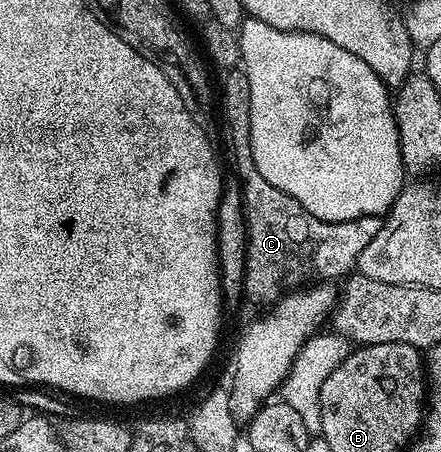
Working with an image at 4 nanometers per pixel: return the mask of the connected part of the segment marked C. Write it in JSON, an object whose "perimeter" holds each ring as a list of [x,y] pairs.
{"perimeter":[[[241,68],[231,69],[225,74],[226,82],[222,85],[222,113],[226,116],[226,129],[230,132],[230,145],[234,148],[234,169],[236,180],[242,191],[242,209],[246,213],[246,284],[244,286],[244,297],[247,302],[255,301],[261,307],[269,307],[275,301],[279,301],[287,293],[293,293],[301,290],[303,287],[309,287],[315,283],[334,283],[339,279],[345,278],[347,275],[355,272],[360,255],[364,255],[364,247],[368,247],[368,243],[372,243],[372,239],[376,239],[376,234],[380,232],[383,223],[382,217],[361,217],[360,219],[352,219],[351,221],[325,221],[324,219],[316,219],[316,215],[312,215],[308,211],[304,211],[304,207],[300,207],[300,203],[296,203],[296,199],[292,199],[292,195],[284,195],[284,191],[280,191],[280,187],[272,187],[272,183],[268,183],[268,179],[264,179],[264,175],[260,175],[260,171],[256,171],[256,163],[250,154],[250,92],[248,91],[248,75]]]}

